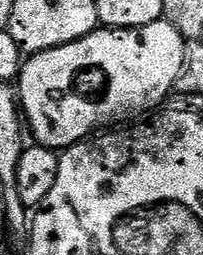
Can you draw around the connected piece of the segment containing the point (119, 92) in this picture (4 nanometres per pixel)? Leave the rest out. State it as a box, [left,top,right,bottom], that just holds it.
[17,18,187,149]

